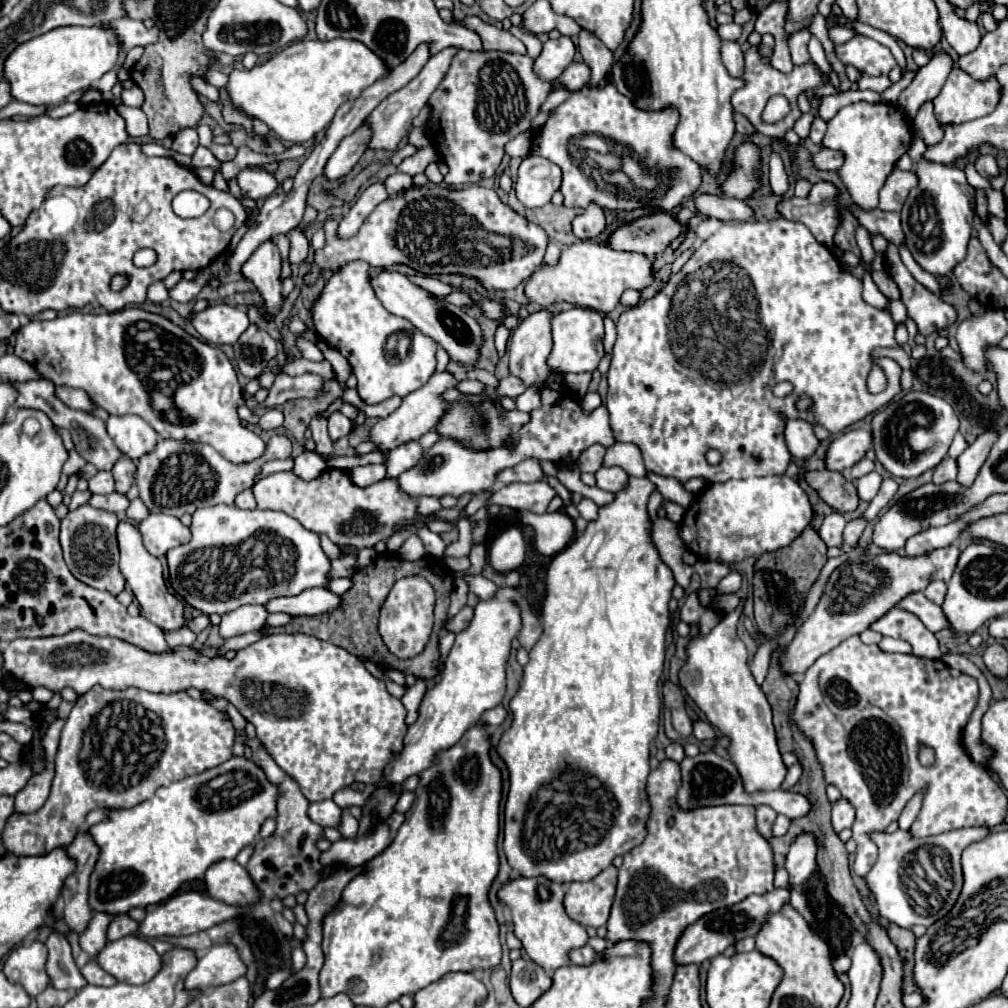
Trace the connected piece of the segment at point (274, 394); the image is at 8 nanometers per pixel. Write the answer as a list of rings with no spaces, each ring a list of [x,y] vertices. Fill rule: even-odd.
[[[308,372],[298,377],[278,373],[274,385],[270,387],[268,397],[260,403],[260,409],[274,409],[294,399],[314,398],[320,394],[322,384],[322,377],[314,373]]]

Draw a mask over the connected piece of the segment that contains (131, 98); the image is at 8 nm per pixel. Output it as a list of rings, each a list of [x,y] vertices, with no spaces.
[[[132,85],[128,89],[122,89],[122,103],[128,107],[140,107],[144,103],[144,93],[140,87]]]

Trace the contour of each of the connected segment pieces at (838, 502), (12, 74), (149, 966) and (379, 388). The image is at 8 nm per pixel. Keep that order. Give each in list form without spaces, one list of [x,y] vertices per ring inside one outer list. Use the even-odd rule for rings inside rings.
[[[806,471],[804,473],[806,483],[828,503],[834,511],[846,513],[856,511],[858,507],[858,493],[852,481],[844,479],[838,471]]]
[[[58,27],[56,31],[48,31],[44,35],[38,35],[30,41],[26,41],[26,43],[20,43],[4,61],[2,77],[10,85],[12,99],[30,103],[30,105],[44,105],[46,109],[54,109],[56,105],[66,103],[70,93],[92,85],[104,73],[108,73],[118,63],[118,51],[120,51],[120,47],[116,47],[116,37],[108,29],[102,29],[102,27]]]
[[[136,935],[108,943],[98,955],[100,967],[122,983],[142,985],[162,969],[162,957],[156,949]]]
[[[364,261],[348,263],[326,281],[320,295],[312,301],[310,311],[312,325],[318,337],[346,357],[352,373],[358,379],[358,393],[362,401],[374,405],[392,395],[406,397],[408,393],[420,389],[434,375],[436,343],[432,343],[432,339],[428,339],[426,335],[420,335],[420,331],[416,331],[416,327],[412,327],[412,323],[408,323],[406,319],[400,319],[384,309],[374,293],[374,287],[370,285],[368,271],[370,265]],[[398,331],[410,335],[410,349],[404,359],[390,363],[386,359],[384,345],[386,339]]]

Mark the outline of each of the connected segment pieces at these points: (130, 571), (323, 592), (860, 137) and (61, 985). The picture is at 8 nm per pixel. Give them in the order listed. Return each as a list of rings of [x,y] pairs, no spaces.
[[[120,519],[118,527],[116,527],[116,535],[118,535],[118,547],[120,547],[120,571],[126,579],[126,583],[130,585],[132,593],[136,595],[136,599],[142,607],[142,615],[148,621],[152,621],[154,625],[158,625],[160,629],[166,629],[166,631],[180,629],[182,623],[184,623],[182,603],[166,587],[164,575],[162,575],[162,563],[158,561],[158,557],[150,555],[146,551],[146,547],[142,545],[140,529],[134,523],[130,523],[126,519]]]
[[[306,589],[298,595],[290,597],[274,597],[268,603],[264,603],[264,609],[274,613],[274,611],[284,611],[288,615],[320,615],[332,611],[332,607],[340,605],[340,597],[334,595],[328,589]]]
[[[858,101],[858,103],[842,107],[836,113],[836,117],[828,121],[828,131],[826,131],[822,145],[828,149],[836,149],[844,155],[844,163],[836,173],[842,179],[842,183],[846,185],[850,197],[860,207],[870,211],[872,207],[878,207],[878,193],[886,181],[886,175],[894,169],[894,163],[908,151],[910,141],[912,141],[912,125],[908,119],[904,119],[904,115],[900,115],[900,109],[892,112],[892,104],[890,103],[871,104],[866,101]]]
[[[52,933],[46,943],[48,947],[48,963],[46,963],[46,971],[52,979],[52,985],[56,989],[82,989],[86,985],[86,979],[82,977],[82,973],[78,971],[72,953],[70,953],[70,945],[66,941],[66,937],[62,933]]]

